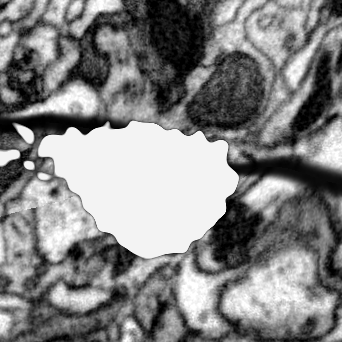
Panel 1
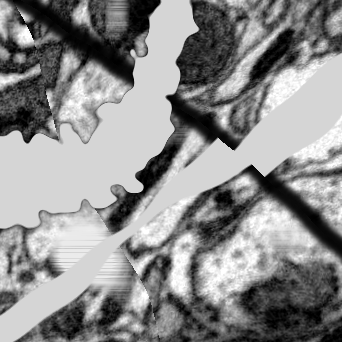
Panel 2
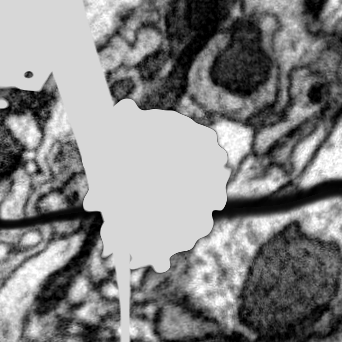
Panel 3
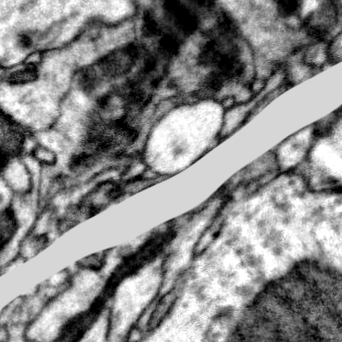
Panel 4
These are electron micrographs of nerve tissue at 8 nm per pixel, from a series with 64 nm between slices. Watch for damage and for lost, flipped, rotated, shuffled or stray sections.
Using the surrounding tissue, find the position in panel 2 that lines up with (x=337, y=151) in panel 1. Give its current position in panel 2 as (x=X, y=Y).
(x=305, y=69)

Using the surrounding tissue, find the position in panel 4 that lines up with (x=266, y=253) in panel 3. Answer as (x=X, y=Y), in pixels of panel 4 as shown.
(x=270, y=301)

